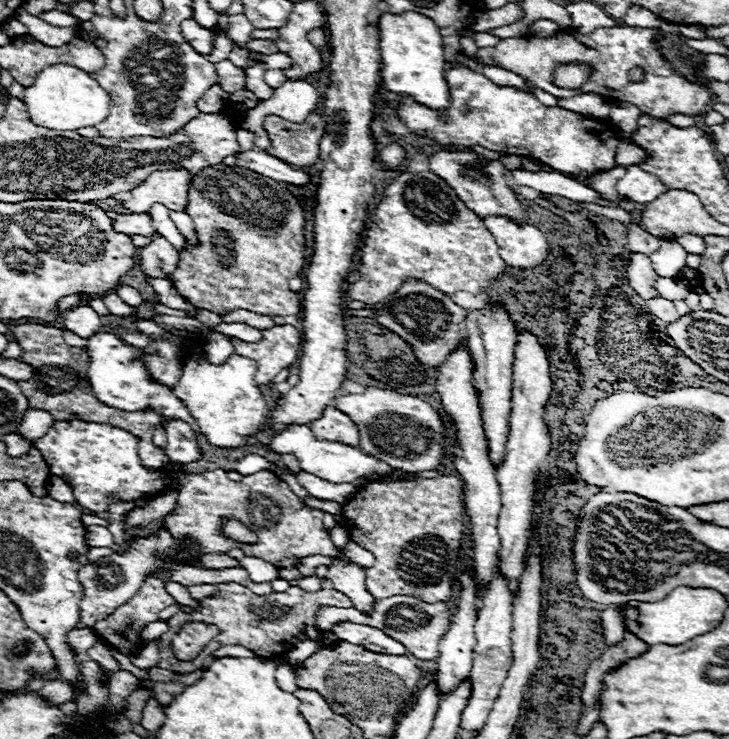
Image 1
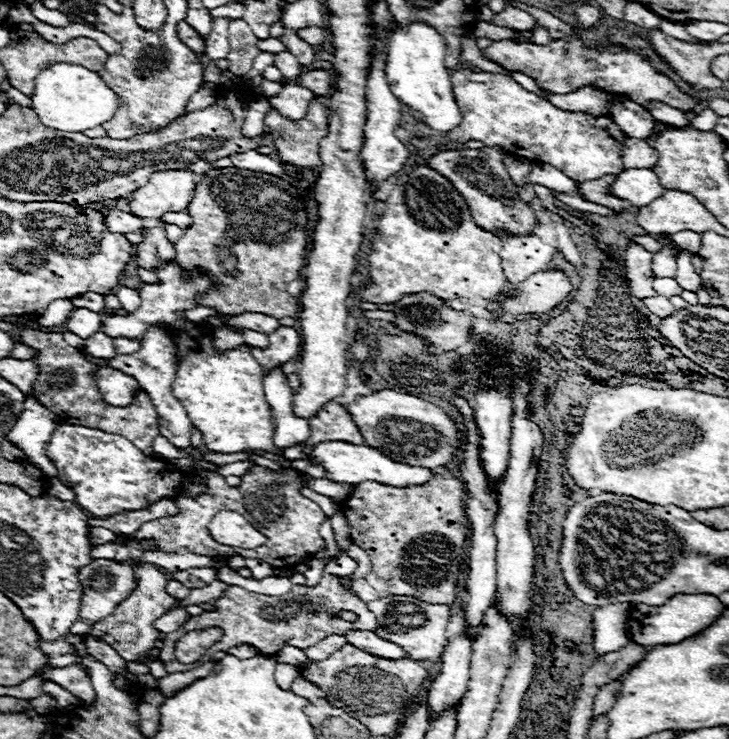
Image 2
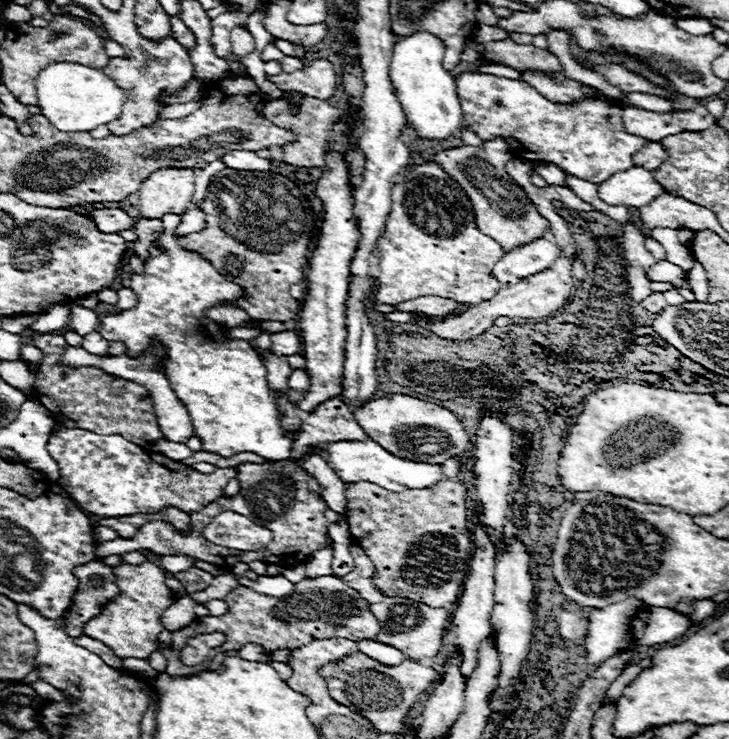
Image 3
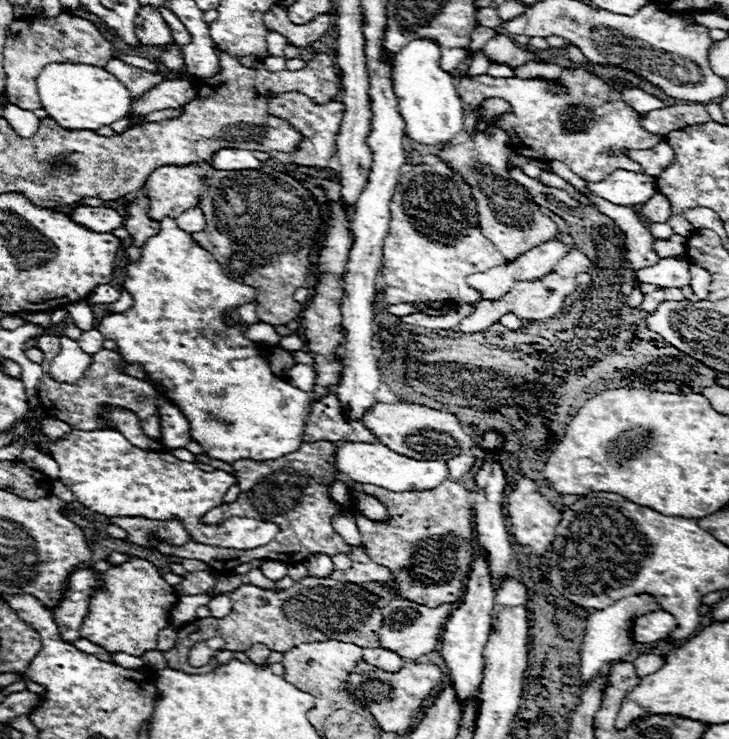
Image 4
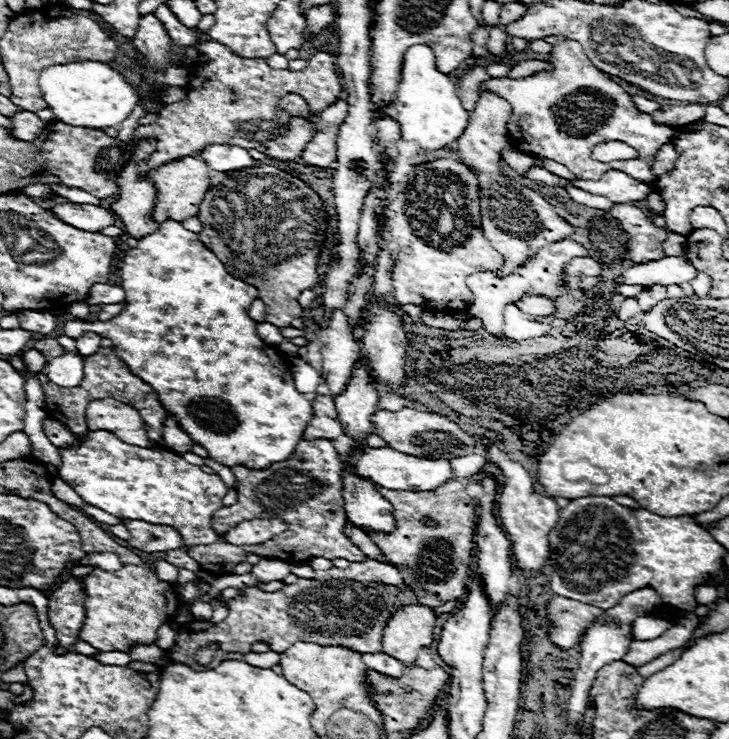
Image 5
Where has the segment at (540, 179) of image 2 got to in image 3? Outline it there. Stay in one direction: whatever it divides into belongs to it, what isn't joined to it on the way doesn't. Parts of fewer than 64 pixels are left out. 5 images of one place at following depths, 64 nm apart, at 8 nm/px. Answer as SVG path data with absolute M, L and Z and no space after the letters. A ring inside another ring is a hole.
M536 162L534 170L540 174L540 178L550 184L550 186L568 186L566 184L566 176L564 172L560 172L558 166L550 164L550 162Z

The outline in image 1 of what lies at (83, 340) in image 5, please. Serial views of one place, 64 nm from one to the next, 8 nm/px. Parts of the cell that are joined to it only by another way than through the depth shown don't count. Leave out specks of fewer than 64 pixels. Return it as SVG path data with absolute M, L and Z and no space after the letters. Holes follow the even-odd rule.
M96 332L88 338L86 344L86 354L90 358L88 364L88 380L90 380L90 390L92 394L106 406L114 406L118 410L154 410L162 420L184 420L190 424L196 434L200 433L197 422L190 416L186 406L182 404L180 398L174 396L172 386L164 386L160 382L150 380L146 366L140 362L142 348L134 348L126 344L118 334L114 332Z

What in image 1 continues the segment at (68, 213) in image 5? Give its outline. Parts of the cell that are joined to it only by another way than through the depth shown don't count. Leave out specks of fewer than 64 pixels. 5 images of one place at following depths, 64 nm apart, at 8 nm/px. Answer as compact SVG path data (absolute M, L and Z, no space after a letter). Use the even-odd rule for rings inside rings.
M142 212L142 214L118 214L114 218L114 226L118 232L126 232L130 236L154 236L156 230L152 226L152 216Z

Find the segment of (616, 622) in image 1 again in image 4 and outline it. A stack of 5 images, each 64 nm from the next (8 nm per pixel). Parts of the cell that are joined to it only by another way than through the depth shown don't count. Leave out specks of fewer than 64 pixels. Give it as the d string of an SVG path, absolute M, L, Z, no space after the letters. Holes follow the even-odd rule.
M640 594L640 596L626 596L608 608L592 610L586 620L586 634L584 634L584 642L582 642L582 668L580 668L582 682L592 680L592 676L598 674L608 662L622 660L632 650L632 644L634 644L634 640L632 640L634 618L642 616L650 610L658 610L658 608L660 606L650 596Z

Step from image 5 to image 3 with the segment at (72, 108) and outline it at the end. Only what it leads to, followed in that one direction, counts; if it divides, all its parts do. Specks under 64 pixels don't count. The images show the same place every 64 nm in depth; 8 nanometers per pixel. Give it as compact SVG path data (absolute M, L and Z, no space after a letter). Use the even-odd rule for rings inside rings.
M54 62L44 68L36 78L36 98L40 114L62 132L90 132L100 124L108 124L120 116L126 100L124 92L102 70L74 62Z

